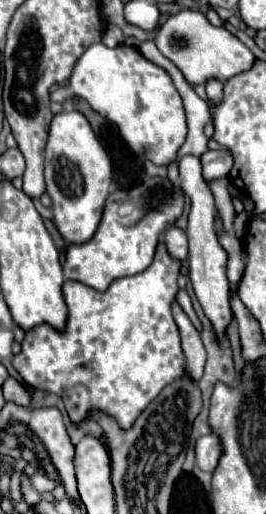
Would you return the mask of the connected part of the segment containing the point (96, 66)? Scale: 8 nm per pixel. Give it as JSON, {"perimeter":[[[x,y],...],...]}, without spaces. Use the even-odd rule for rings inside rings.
{"perimeter":[[[105,44],[89,46],[75,62],[67,84],[59,86],[51,94],[51,100],[59,104],[73,98],[87,100],[101,118],[113,122],[119,128],[119,134],[133,150],[133,154],[145,154],[145,158],[157,166],[167,166],[173,162],[179,146],[185,142],[187,122],[183,100],[175,90],[169,74],[143,58],[139,48],[127,44],[117,48],[107,48]]]}

